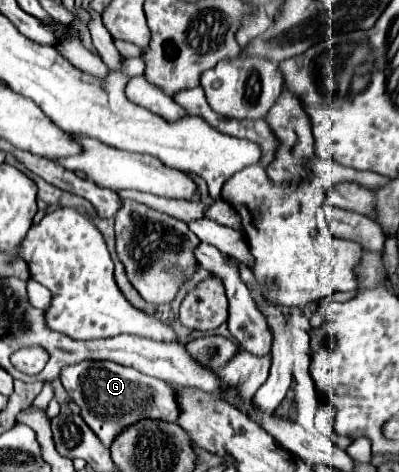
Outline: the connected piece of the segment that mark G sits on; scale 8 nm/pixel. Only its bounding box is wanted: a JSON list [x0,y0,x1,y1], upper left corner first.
[60,361,180,447]

